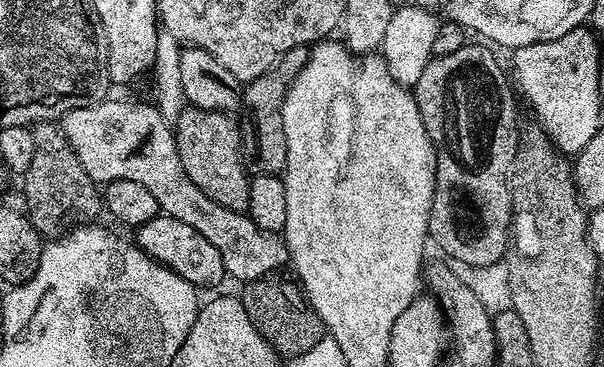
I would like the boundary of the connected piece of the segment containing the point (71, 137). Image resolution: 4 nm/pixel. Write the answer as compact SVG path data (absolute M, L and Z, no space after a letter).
M102 101L96 106L73 108L61 119L65 140L73 148L81 168L97 184L113 180L137 180L137 184L149 188L157 200L160 211L171 218L197 228L217 252L221 252L224 271L240 284L255 282L258 278L274 275L289 262L287 243L279 234L270 234L257 228L257 224L246 213L230 210L217 200L209 200L197 184L185 176L181 156L177 152L175 131L172 123L162 115L158 105Z

